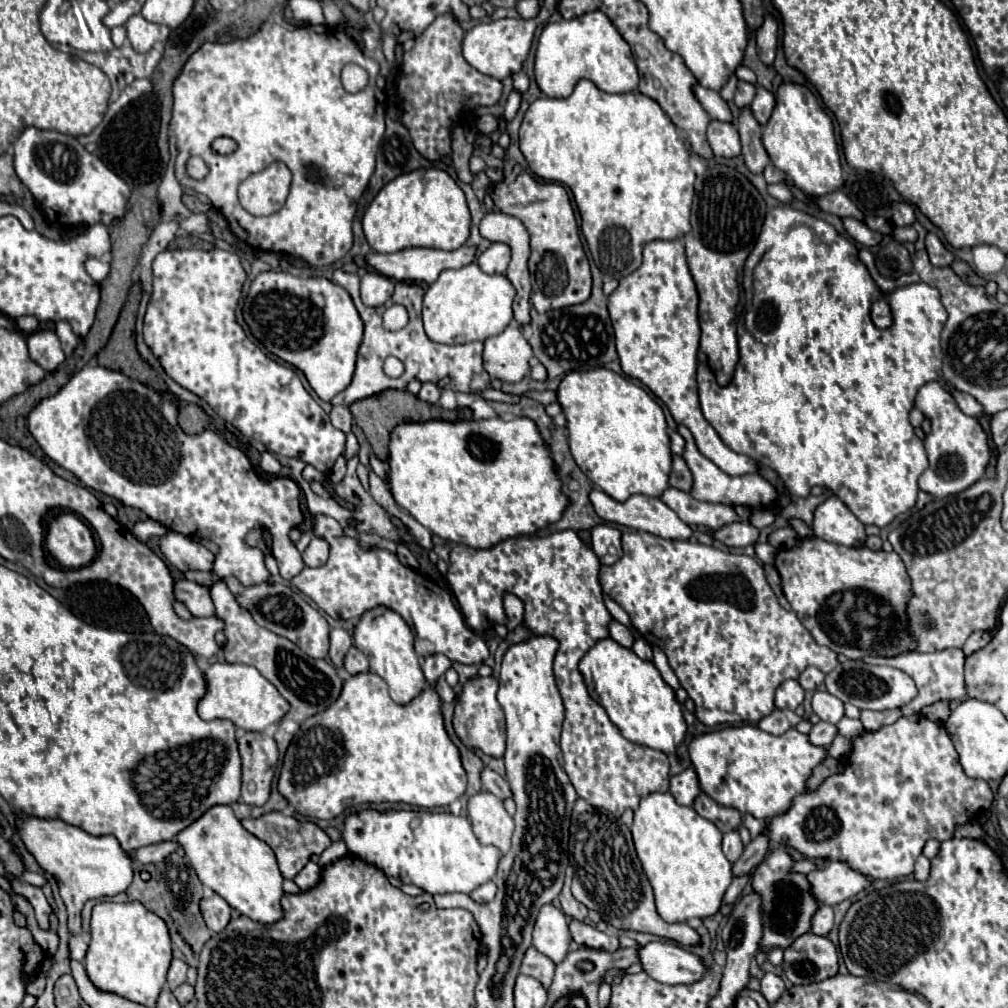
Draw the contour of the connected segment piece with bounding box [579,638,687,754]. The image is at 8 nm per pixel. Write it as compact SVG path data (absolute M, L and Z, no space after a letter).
M605 638L583 656L579 670L585 676L591 698L605 708L611 722L627 740L665 754L673 754L683 744L687 722L681 704L675 700L673 688L661 678L653 662L641 660L633 650L619 646L613 638Z

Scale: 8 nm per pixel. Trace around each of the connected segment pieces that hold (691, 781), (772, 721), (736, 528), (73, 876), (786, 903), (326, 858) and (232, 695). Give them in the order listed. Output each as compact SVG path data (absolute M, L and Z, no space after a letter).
M693 768L683 770L681 774L671 778L671 786L669 792L675 796L675 800L683 806L693 806L695 798L701 794L701 786L699 786L699 778L697 772Z
M775 708L769 716L761 718L757 722L757 726L769 734L783 734L787 732L787 728L795 728L799 724L799 716L791 710L781 710L781 708Z
M735 522L735 524L729 524L727 528L723 528L723 532L715 532L715 538L719 542L723 542L725 546L749 546L749 544L755 544L759 540L759 528L751 526L751 524L741 524L741 522Z
M29 818L27 822L25 820L17 820L17 828L19 828L19 834L25 842L25 846L29 848L29 852L37 858L37 862L47 870L51 872L57 882L59 882L59 892L61 892L61 898L67 906L67 912L69 912L69 934L71 936L77 936L81 934L81 908L87 900L91 898L103 898L103 896L117 896L121 892L125 892L129 888L129 884L133 882L133 858L121 848L119 840L115 836L91 836L87 832L83 832L81 828L75 828L75 826L69 826L65 824L63 820L43 820L43 818Z
M785 848L771 850L763 862L751 874L751 888L761 898L761 926L763 936L759 952L771 952L773 948L789 948L799 936L811 930L811 918L819 908L819 902L811 894L807 874L793 872L793 858Z
M333 842L321 856L319 856L319 864L321 866L327 866L339 858L343 858L347 854L347 846L343 842Z
M229 662L211 664L205 670L205 680L207 680L207 696L199 702L199 708L197 708L203 720L225 718L225 720L231 720L237 728L263 732L269 726L281 722L289 712L289 702L253 666L229 664Z

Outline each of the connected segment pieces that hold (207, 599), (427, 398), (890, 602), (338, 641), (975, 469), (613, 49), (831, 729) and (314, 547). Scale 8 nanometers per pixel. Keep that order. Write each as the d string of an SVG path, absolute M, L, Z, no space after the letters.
M181 578L175 582L175 598L177 602L185 604L193 616L213 616L213 604L207 586Z
M427 382L427 384L421 386L421 392L419 392L417 396L419 396L419 400L423 400L423 402L437 404L437 402L439 402L439 396L441 396L441 390L439 390L435 384Z
M813 536L801 538L793 548L781 550L775 558L775 568L781 576L785 598L789 600L799 620L809 628L809 632L819 644L851 660L861 660L865 656L895 658L913 652L917 648L917 638L909 634L909 618L907 618L907 604L913 596L911 578L907 574L903 560L895 550L873 552L867 546L851 548Z
M335 628L331 630L331 650L329 650L329 658L333 662L333 666L337 670L345 670L343 668L343 660L345 660L345 654L349 652L349 648L353 646L353 638L341 630L341 628Z
M929 382L919 388L915 406L931 420L931 434L925 438L925 450L929 456L929 468L919 478L919 488L935 498L959 494L983 478L985 468L991 460L989 436L977 418L967 416L955 404L955 398L939 384Z
M599 10L573 20L545 24L537 44L535 80L543 94L549 98L567 98L581 78L591 80L599 90L609 94L635 92L639 84L639 74L629 44Z
M817 722L811 732L811 742L813 744L823 744L823 746L829 746L831 740L837 736L837 726L835 724L829 724L829 722Z
M313 538L301 556L307 566L325 564L327 562L327 542L321 538Z

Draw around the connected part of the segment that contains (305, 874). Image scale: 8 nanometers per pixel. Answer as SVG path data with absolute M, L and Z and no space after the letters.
M309 860L309 862L303 866L303 870L293 878L293 882L299 886L301 892L307 892L309 888L313 888L313 886L319 882L319 878L321 878L321 866Z

